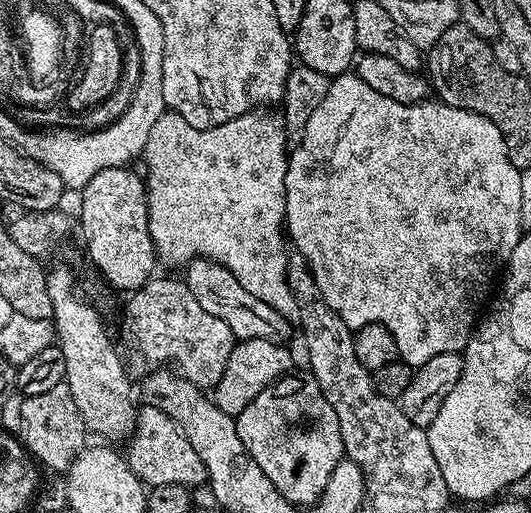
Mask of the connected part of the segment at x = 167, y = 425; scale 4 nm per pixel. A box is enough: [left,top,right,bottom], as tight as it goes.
[127,404,207,488]

